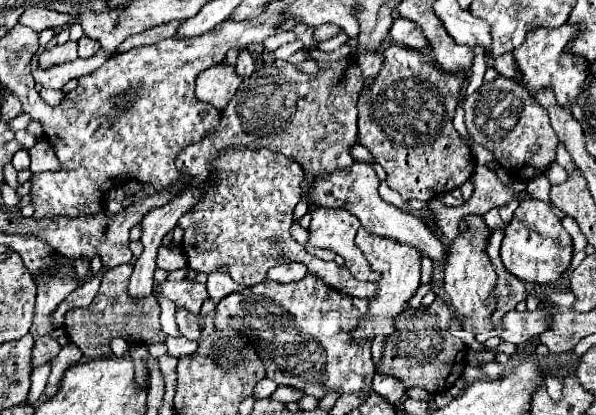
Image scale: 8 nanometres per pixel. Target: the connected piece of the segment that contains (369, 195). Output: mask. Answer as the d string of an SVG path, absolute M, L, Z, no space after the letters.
M353 163L353 167L349 171L335 171L329 177L309 177L307 181L309 185L309 201L311 205L325 205L325 207L341 207L347 209L351 215L355 215L361 225L367 231L373 231L375 235L383 235L389 239L395 239L401 245L409 245L415 247L419 253L427 255L431 261L439 261L443 263L447 259L447 249L445 245L427 229L427 225L423 223L423 219L417 219L413 213L405 213L389 203L385 203L379 193L379 179L373 171L373 167L369 163Z

